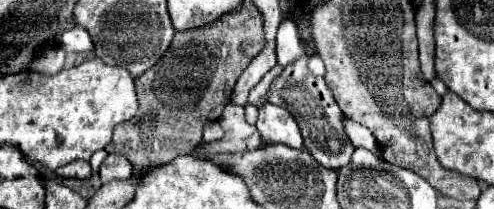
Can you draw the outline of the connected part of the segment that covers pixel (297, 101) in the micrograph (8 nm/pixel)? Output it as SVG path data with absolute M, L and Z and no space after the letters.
M308 55L286 65L284 71L272 81L266 97L270 103L280 105L294 115L296 123L300 125L306 149L312 153L312 157L320 165L330 167L330 169L340 169L350 163L350 155L354 151L354 145L350 143L348 135L344 133L342 111L340 111L338 103L334 101L332 91L326 87L324 79L316 77L308 71Z

